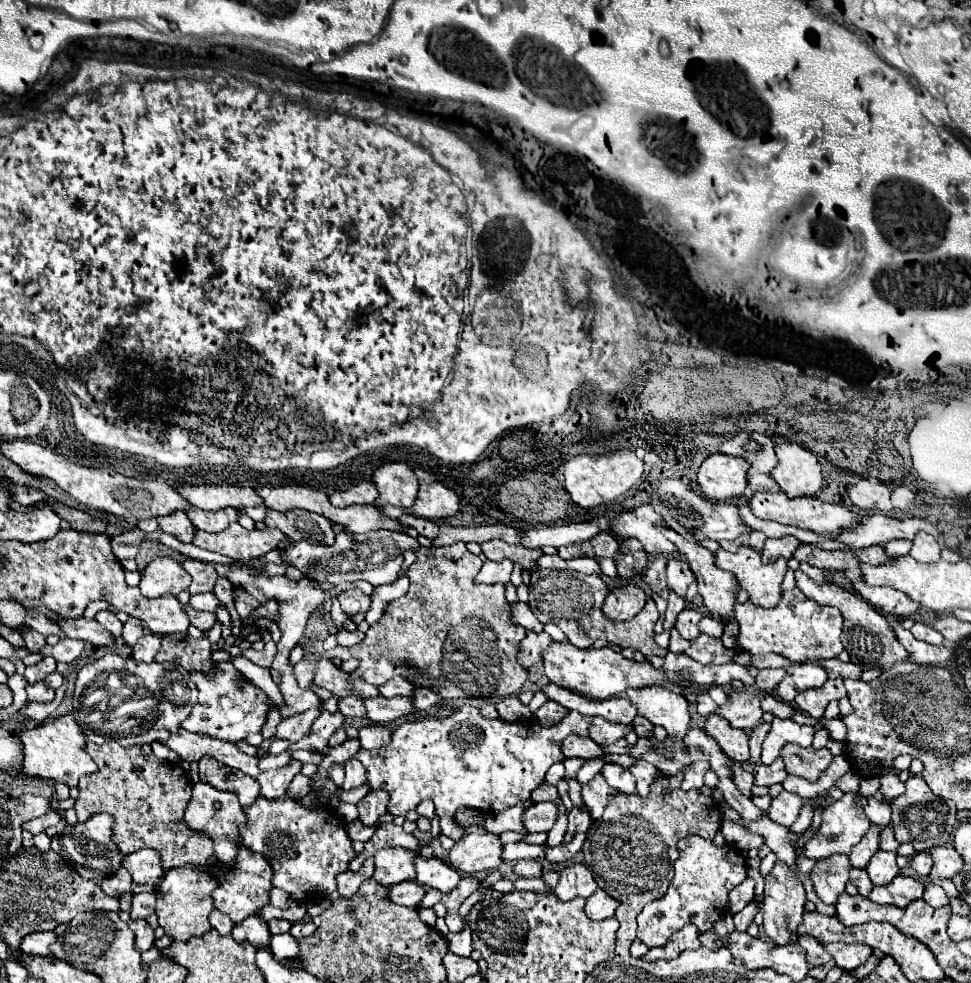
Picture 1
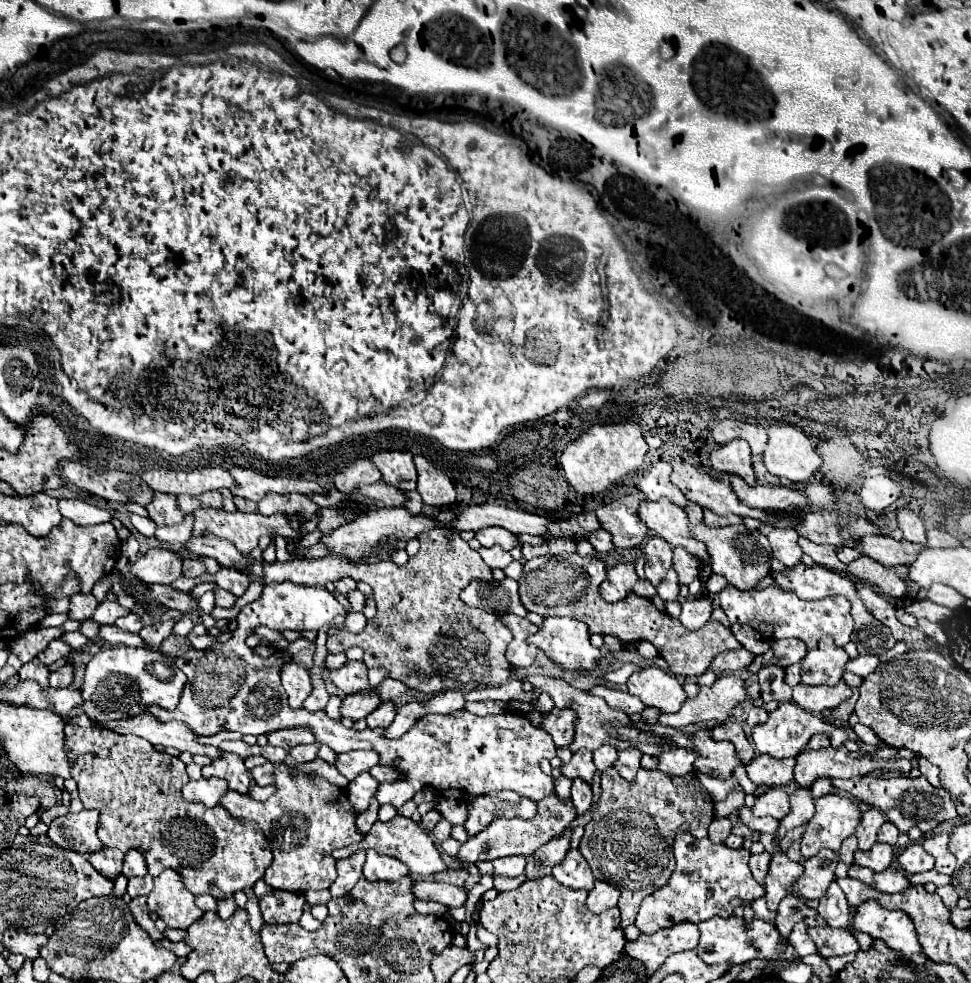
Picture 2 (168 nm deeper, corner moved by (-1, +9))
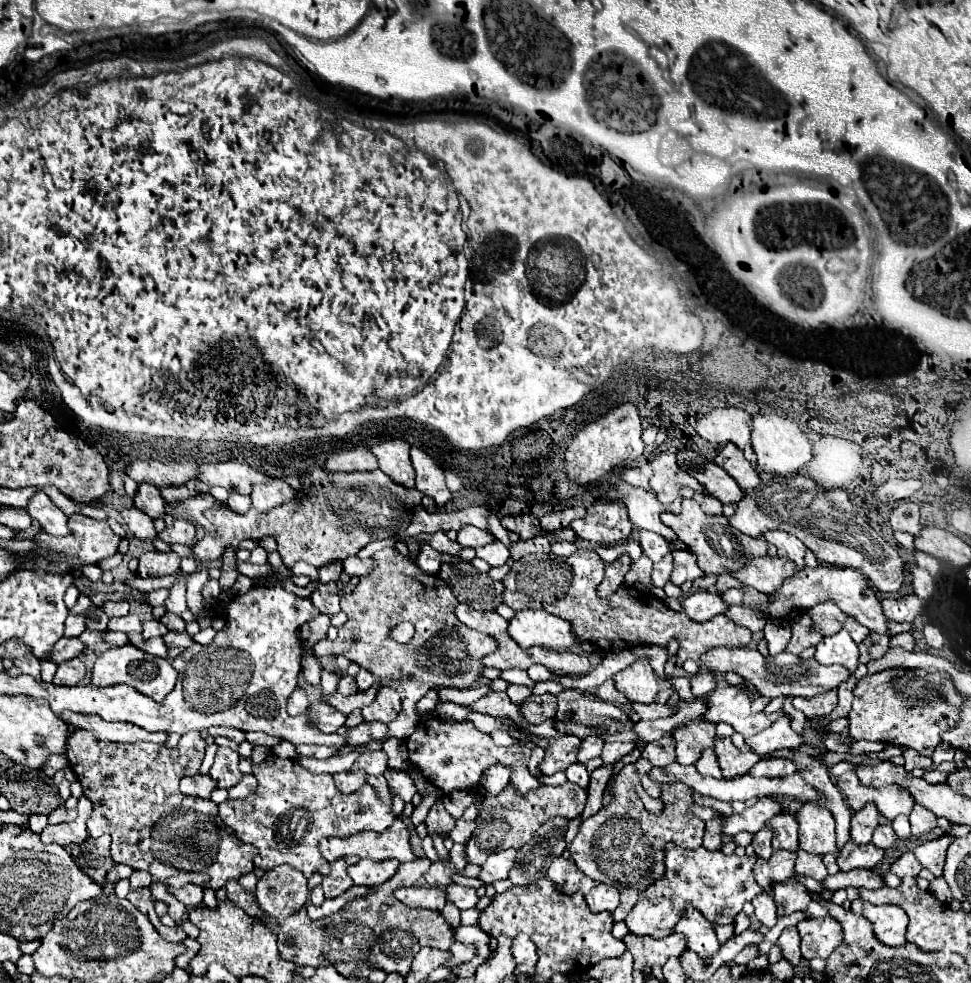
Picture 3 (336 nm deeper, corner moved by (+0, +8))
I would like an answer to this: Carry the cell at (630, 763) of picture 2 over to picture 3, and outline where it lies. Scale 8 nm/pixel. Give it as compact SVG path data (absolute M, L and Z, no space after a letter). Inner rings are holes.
M604 742L604 748L602 748L602 754L600 758L604 760L604 764L614 764L618 762L622 756L630 754L634 750L634 744L632 742Z

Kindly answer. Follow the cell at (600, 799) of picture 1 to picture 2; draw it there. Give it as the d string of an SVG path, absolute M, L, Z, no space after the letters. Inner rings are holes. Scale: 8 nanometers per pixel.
M579 749L573 759L567 763L567 765L561 765L561 771L567 779L583 779L587 781L589 785L593 785L593 777L597 773L597 767L593 763L593 755L591 751L585 751L585 749Z

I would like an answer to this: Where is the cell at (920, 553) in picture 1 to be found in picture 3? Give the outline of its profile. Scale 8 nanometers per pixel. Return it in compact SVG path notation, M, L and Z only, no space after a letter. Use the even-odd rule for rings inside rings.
M904 502L896 510L892 510L890 524L894 530L900 532L910 532L914 536L920 534L922 524L920 524L920 506L914 502Z

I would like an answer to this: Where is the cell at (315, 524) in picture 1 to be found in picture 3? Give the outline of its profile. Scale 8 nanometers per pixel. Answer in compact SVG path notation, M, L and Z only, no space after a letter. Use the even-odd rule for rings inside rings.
M270 478L268 480L270 484L264 486L264 484L258 484L250 498L252 498L252 506L260 512L266 512L274 506L280 506L282 502L288 502L288 500L294 500L296 498L296 492L282 480L282 478Z

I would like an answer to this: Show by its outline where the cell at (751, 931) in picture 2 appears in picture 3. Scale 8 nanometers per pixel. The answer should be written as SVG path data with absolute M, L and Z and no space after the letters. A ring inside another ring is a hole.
M692 906L684 908L684 916L678 920L672 932L682 934L686 938L686 948L696 952L700 958L708 958L720 948L720 940L716 938L712 924Z

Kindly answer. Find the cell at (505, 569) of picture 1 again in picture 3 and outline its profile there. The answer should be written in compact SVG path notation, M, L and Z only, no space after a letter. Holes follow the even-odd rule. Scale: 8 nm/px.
M494 540L488 546L476 548L476 558L486 560L490 566L502 566L510 558L510 552L508 552L508 548L500 540Z

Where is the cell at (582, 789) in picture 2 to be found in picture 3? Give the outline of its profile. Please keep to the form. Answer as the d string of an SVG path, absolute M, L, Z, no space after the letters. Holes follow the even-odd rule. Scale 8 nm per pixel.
M574 762L574 764L572 764L568 770L566 770L566 776L568 776L568 780L570 780L570 782L576 782L578 786L582 786L582 788L588 788L590 774L586 772L584 764L580 764L580 762Z

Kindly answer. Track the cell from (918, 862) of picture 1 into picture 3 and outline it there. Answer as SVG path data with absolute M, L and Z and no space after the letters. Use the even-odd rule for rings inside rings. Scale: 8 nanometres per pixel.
M904 852L904 854L890 866L890 870L892 870L898 878L904 878L904 876L916 878L918 872L922 870L922 866L918 866L918 860L914 858L914 852Z

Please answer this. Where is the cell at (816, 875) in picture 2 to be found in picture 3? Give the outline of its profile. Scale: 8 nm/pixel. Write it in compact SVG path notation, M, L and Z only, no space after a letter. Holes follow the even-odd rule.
M778 882L772 890L778 916L790 916L798 910L806 910L810 904L808 890L798 882Z

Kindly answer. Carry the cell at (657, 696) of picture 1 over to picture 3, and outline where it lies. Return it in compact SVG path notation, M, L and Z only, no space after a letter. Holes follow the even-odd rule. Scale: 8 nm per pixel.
M634 660L628 668L614 676L614 686L632 702L650 704L658 694L658 678L654 676L648 660Z

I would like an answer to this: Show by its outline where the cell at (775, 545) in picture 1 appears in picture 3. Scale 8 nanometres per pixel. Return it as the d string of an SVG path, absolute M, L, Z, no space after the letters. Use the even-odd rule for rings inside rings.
M766 532L764 538L778 548L778 556L784 556L784 558L792 560L798 568L804 566L806 546L796 536L786 534L786 532Z

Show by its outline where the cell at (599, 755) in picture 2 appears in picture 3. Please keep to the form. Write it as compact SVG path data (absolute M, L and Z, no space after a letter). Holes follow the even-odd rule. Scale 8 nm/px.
M598 736L582 738L582 746L578 750L578 760L588 762L590 758L596 758L602 752L602 740Z

